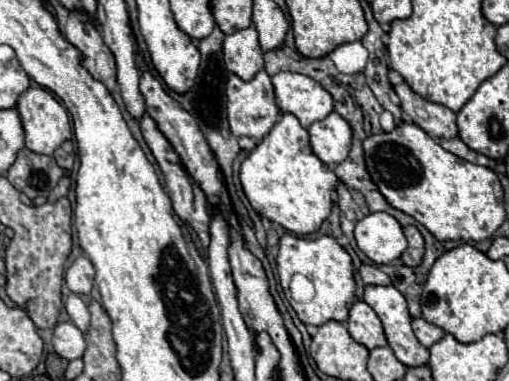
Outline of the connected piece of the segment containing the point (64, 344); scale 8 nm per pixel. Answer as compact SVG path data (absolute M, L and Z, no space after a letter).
M59 322L53 332L53 348L61 358L75 360L85 352L85 338L73 322Z

